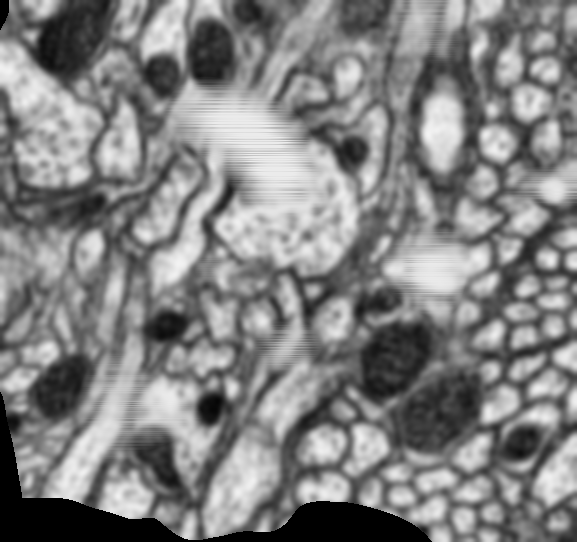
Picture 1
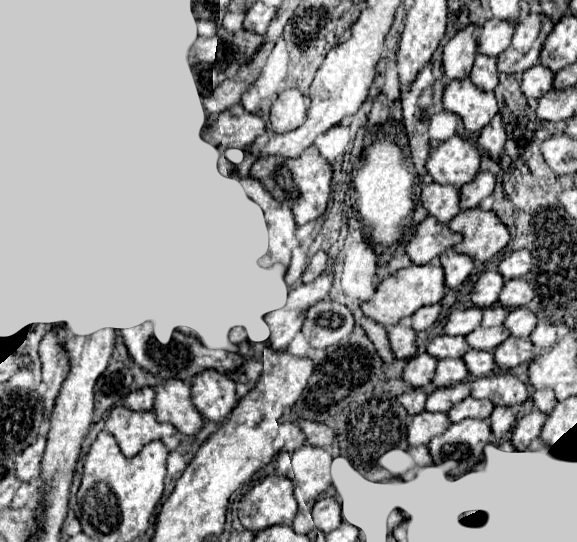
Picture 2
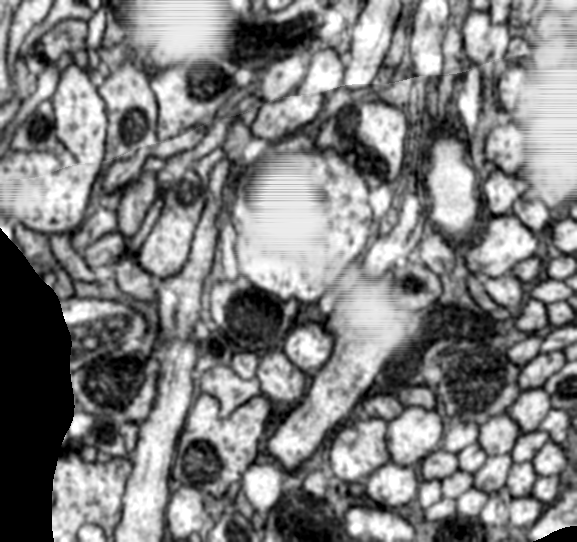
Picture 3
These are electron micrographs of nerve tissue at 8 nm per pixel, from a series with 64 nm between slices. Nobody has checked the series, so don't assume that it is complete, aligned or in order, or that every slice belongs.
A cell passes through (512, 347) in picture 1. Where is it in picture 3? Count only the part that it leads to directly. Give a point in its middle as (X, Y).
(561, 313)

